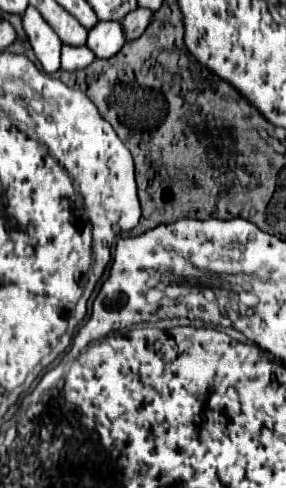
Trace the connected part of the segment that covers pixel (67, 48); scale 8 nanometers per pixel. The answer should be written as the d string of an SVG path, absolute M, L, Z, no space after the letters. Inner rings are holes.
M62 45L62 69L64 71L76 71L84 69L94 61L94 53L86 45L82 47L72 47L72 45Z

